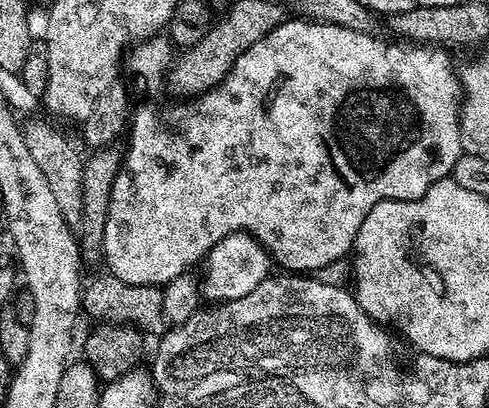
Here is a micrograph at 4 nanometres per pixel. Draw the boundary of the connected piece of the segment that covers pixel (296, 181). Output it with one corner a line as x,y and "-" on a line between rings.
296,16
296,19
285,20
280,25
270,31
266,36
262,36
262,40
258,40
258,44
254,44
250,48
246,48
246,52
242,52
242,56
238,56
234,60
234,64
230,68
230,72
220,81
212,90
206,91
204,94
198,94
189,97
187,100
180,100
177,106
168,106
164,111
152,111
148,106
137,105
130,114
130,134
132,130
132,139
128,142
128,150
132,154
136,154
140,150
140,158
125,153
120,163
120,171
114,180
113,192
110,196
109,214
106,220
105,234
103,236
102,257
106,265
107,273
118,276
118,280
126,280
126,284
142,284
143,286
165,287
168,282
173,281
175,277
185,273
190,266
196,261
203,259
208,251
214,249
218,244
218,240
222,240
226,236
230,236
234,232
244,230
247,234
253,234
259,240
260,245
268,251
273,263
284,272
295,272
300,276
308,276
313,272
319,272
322,268
326,268
326,264
334,264
335,262
347,259
350,251
356,245
356,237
358,236
358,228
362,228
362,220
366,220
366,212
370,212
370,208
374,208
374,204
378,204
382,200
414,200
418,196
422,196
436,182
440,182
443,178
449,177
455,171
456,161
461,156
460,146
460,115
462,105
462,87
461,75
458,73
457,67
452,67
452,58
447,54
447,49
433,48
428,44
401,44
396,42
383,42
380,38
371,38
371,33
355,30
354,28
342,28
333,22
318,22
309,20
304,16

